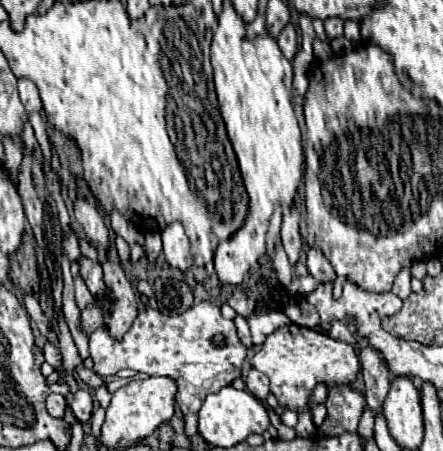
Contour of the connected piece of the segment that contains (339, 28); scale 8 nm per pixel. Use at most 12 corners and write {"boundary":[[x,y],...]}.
{"boundary":[[326,19],[328,39],[342,37],[344,19]]}

